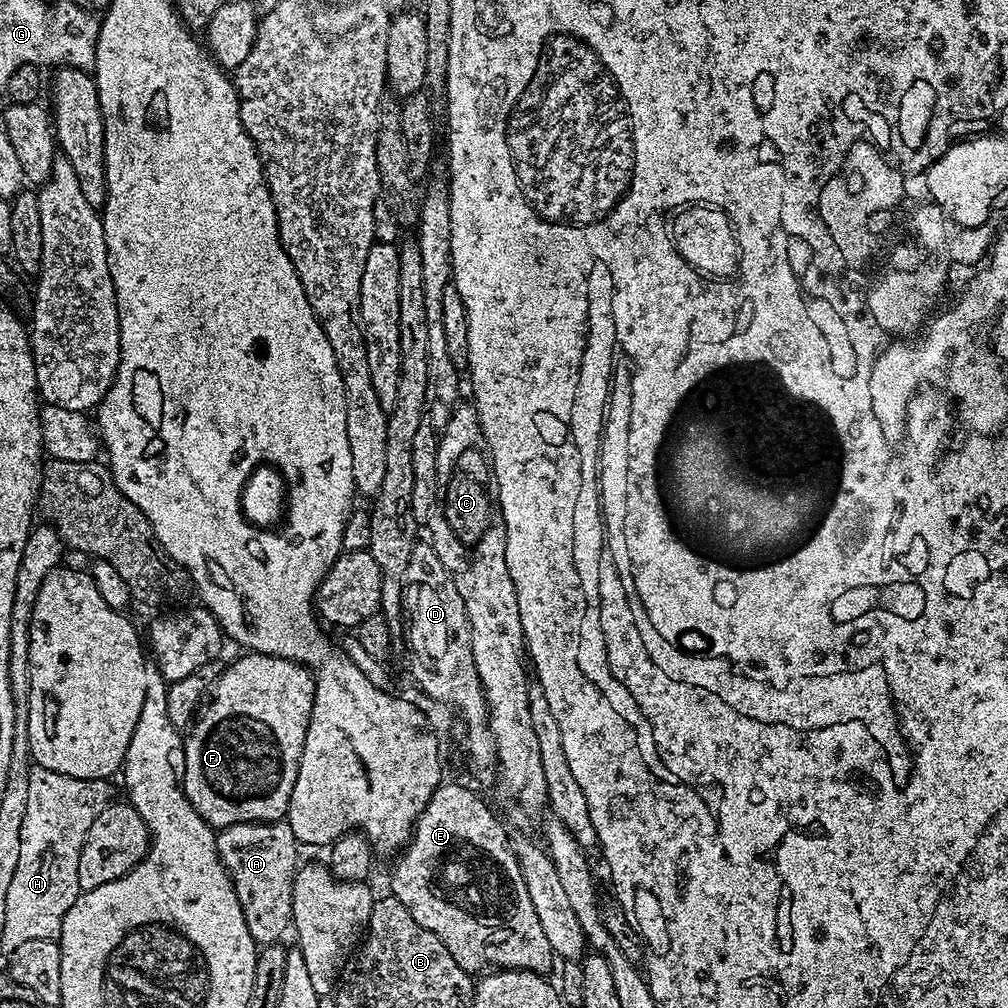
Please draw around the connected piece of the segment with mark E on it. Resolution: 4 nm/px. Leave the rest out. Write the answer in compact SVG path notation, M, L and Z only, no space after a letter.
M444 782L436 789L430 802L426 802L426 810L422 810L422 814L416 820L416 827L412 829L411 840L408 841L403 851L395 857L397 860L396 865L392 868L391 895L396 896L398 902L402 902L402 906L406 906L406 910L410 910L410 915L414 917L414 922L418 922L418 926L426 926L426 930L430 930L434 934L438 934L438 938L442 938L442 946L446 946L446 950L450 950L450 954L454 954L454 962L458 962L458 966L462 966L462 970L469 974L509 968L516 968L519 972L548 974L552 963L554 963L552 947L542 930L542 925L538 922L538 914L534 911L534 902L530 902L530 894L526 891L526 882L522 882L522 870L514 858L509 840L509 833L504 833L499 818L488 809L487 802L478 793L471 792L470 789L463 788L460 784Z

